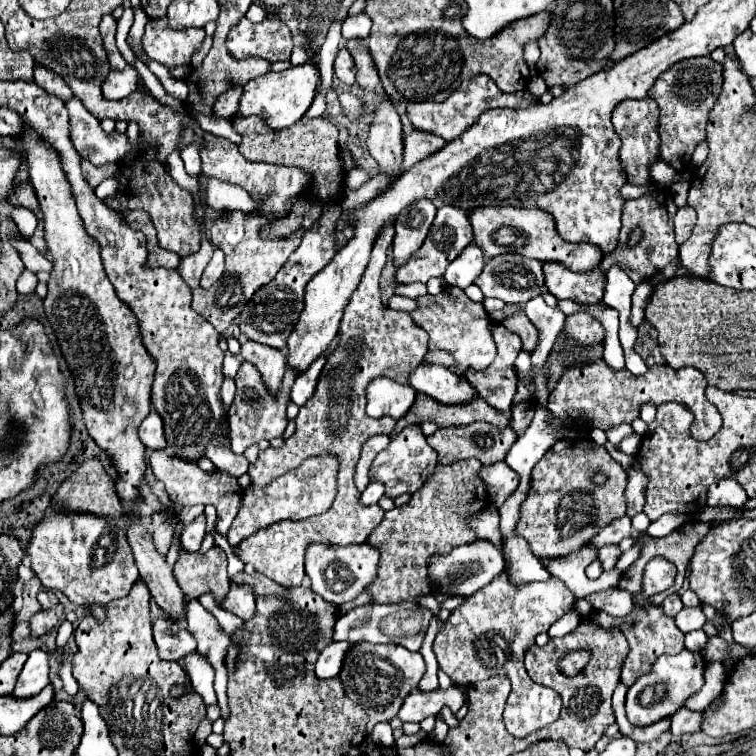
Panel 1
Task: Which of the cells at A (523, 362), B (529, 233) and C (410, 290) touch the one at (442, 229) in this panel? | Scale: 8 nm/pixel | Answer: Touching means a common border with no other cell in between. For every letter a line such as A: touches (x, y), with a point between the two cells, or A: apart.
A: apart
B: touches (471, 227)
C: touches (413, 282)

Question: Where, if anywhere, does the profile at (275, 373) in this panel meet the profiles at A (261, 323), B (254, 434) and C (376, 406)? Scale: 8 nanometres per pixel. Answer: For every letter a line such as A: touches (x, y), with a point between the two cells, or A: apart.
A: touches (267, 345)
B: touches (263, 378)
C: apart

